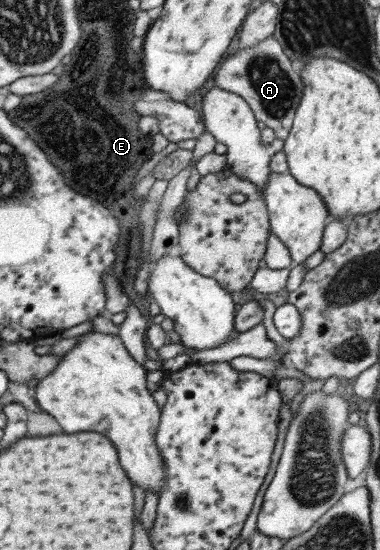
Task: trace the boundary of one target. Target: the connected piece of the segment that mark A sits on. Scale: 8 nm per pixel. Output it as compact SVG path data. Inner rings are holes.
M273 35L267 36L256 46L240 48L229 58L224 58L212 80L214 88L232 92L248 103L255 120L270 128L274 138L284 140L288 137L303 85L299 73L294 71Z

